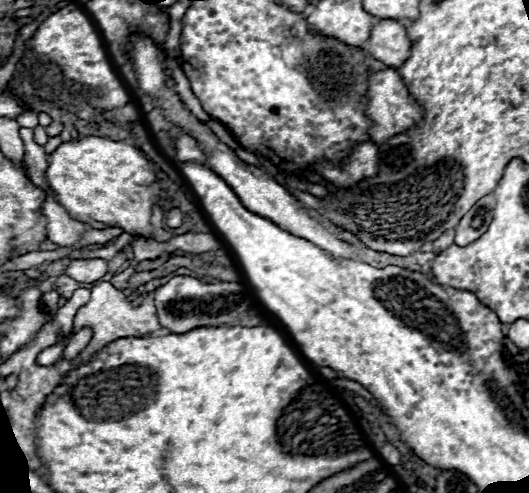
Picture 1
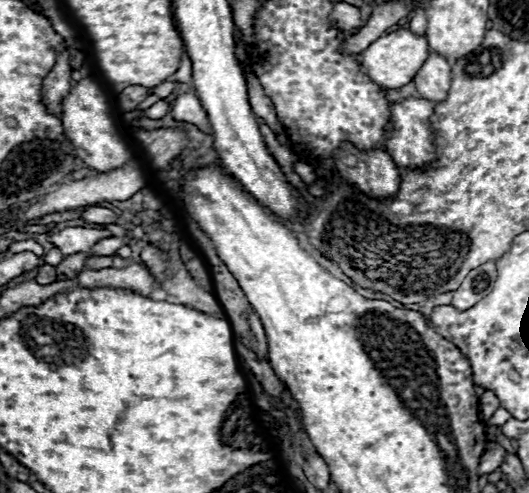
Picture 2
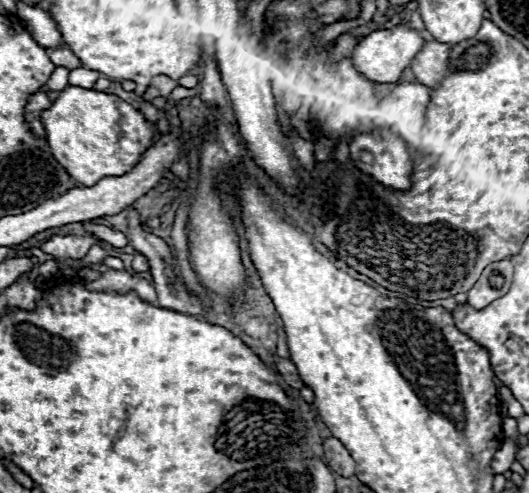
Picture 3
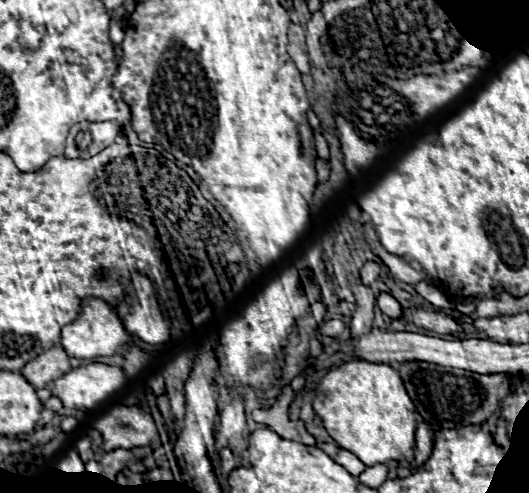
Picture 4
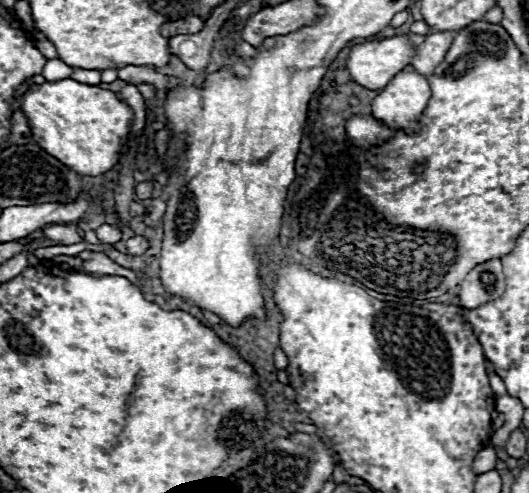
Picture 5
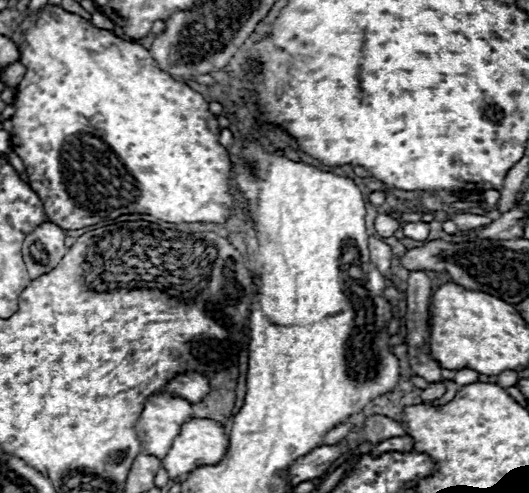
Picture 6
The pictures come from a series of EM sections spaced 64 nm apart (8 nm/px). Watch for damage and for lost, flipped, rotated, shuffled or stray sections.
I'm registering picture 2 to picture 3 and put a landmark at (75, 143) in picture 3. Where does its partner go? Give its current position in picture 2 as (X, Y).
(89, 128)

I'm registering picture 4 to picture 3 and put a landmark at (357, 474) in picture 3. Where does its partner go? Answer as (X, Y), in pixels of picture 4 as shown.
(287, 18)

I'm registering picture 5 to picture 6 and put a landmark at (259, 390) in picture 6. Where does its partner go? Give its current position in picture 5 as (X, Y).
(297, 107)

